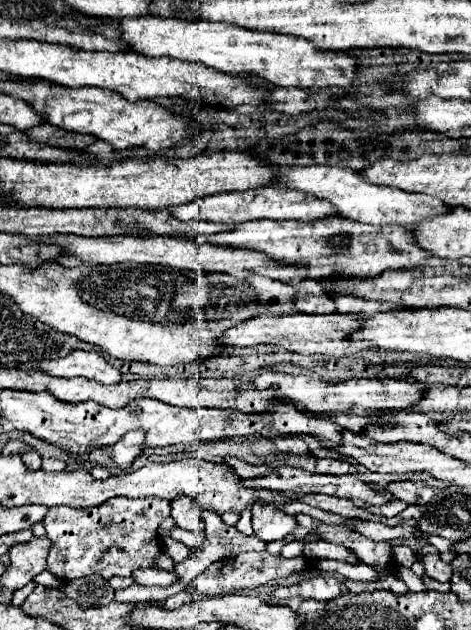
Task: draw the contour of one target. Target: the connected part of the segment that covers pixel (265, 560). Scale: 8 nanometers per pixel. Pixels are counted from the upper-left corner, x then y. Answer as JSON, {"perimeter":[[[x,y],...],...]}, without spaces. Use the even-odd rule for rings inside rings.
{"perimeter":[[[245,552],[239,554],[231,560],[219,560],[213,562],[207,570],[191,582],[191,586],[199,593],[208,596],[223,596],[233,594],[243,588],[257,588],[261,584],[273,582],[277,578],[285,578],[289,574],[297,574],[307,568],[307,560],[303,556],[297,558],[283,558],[283,556],[273,556],[269,552]]]}

